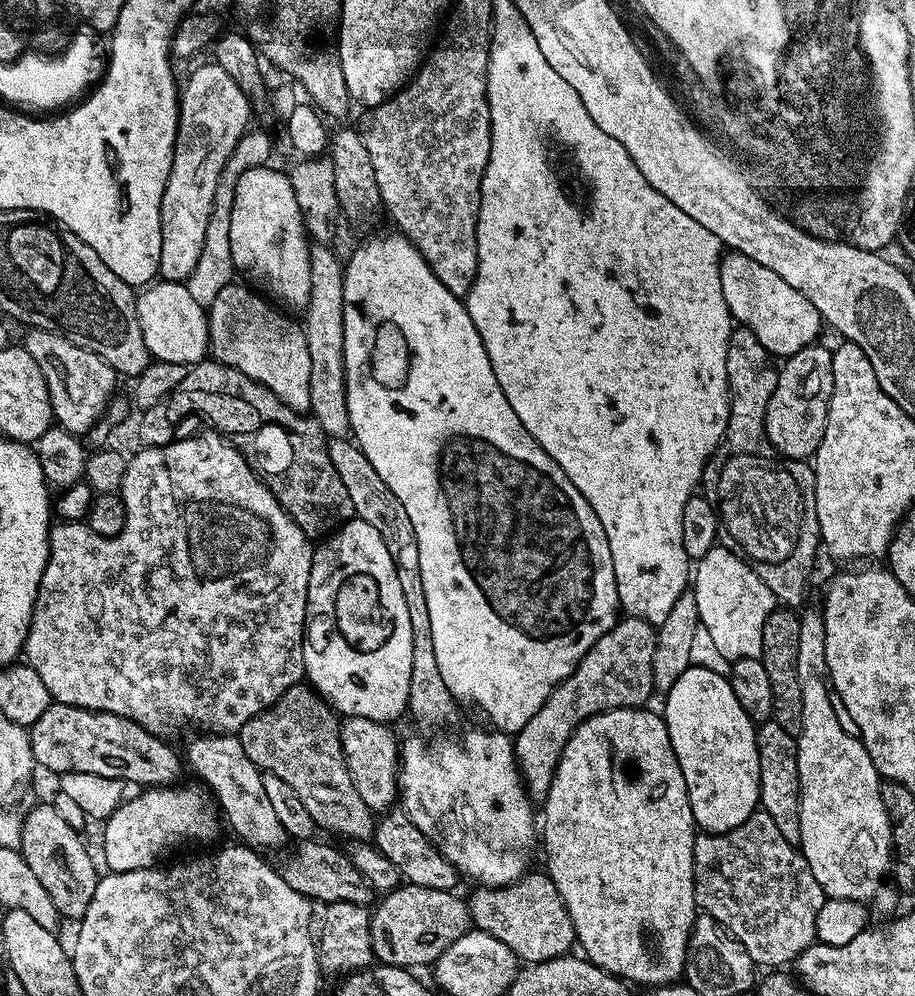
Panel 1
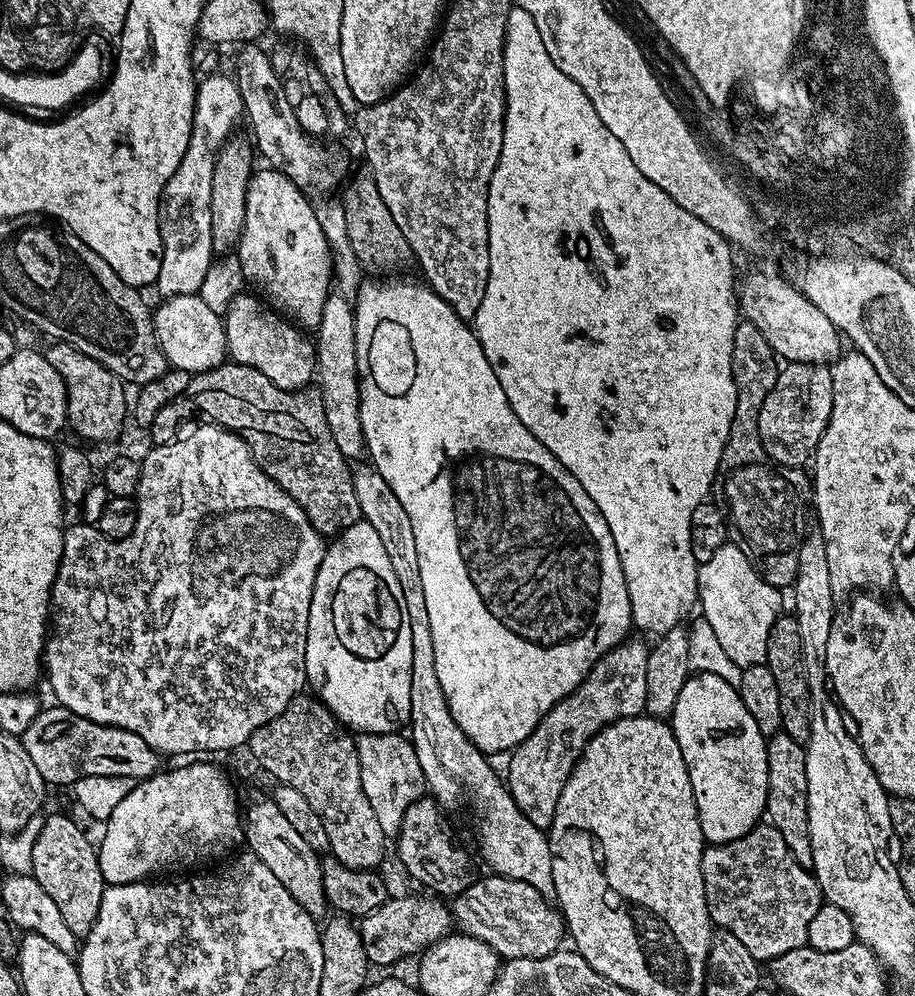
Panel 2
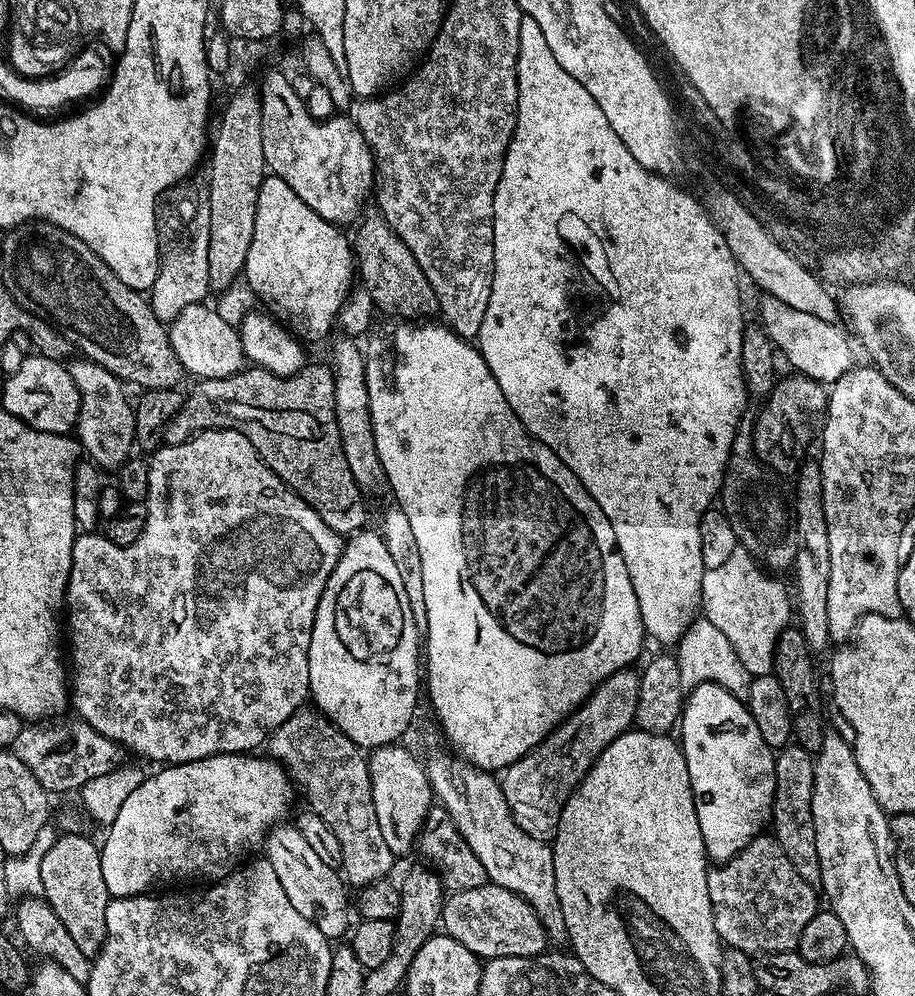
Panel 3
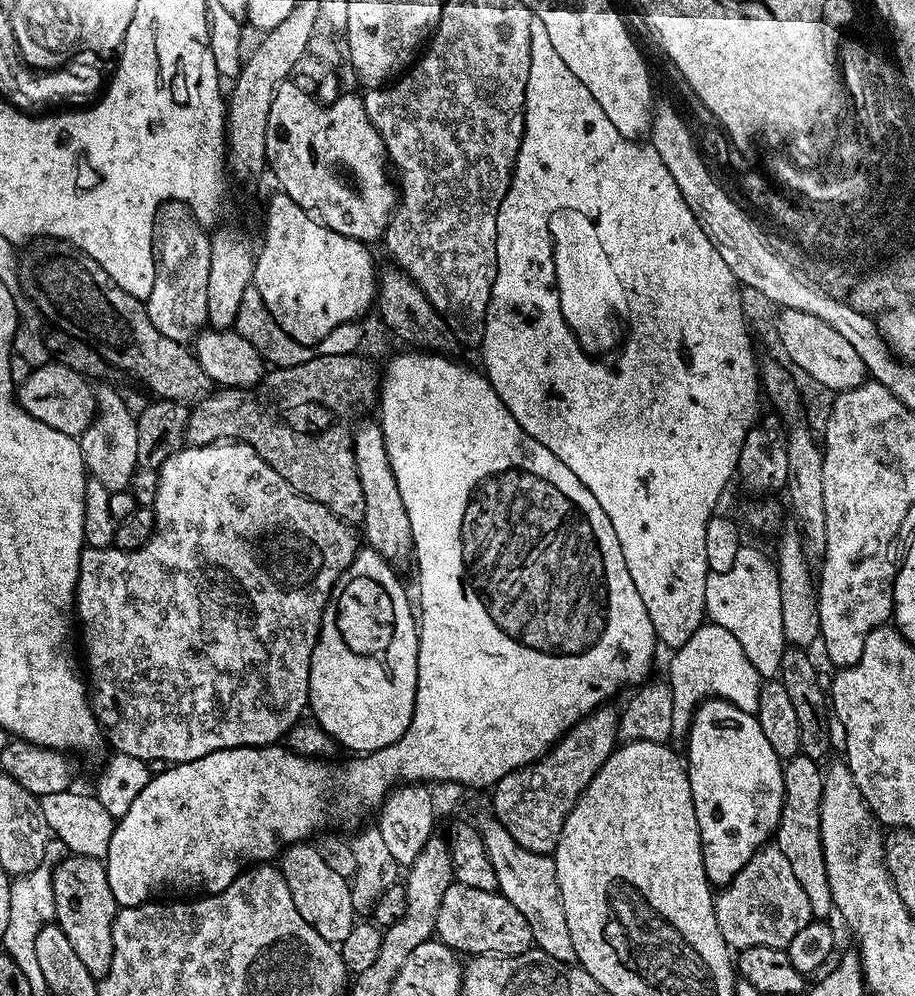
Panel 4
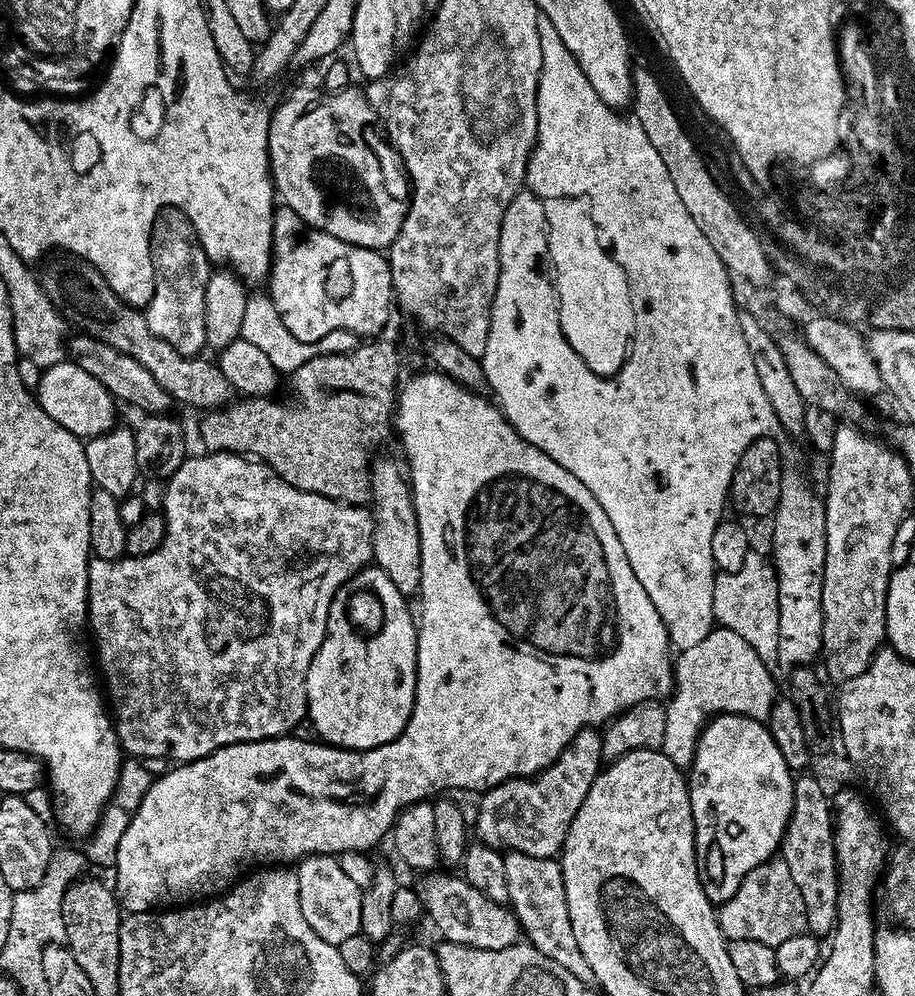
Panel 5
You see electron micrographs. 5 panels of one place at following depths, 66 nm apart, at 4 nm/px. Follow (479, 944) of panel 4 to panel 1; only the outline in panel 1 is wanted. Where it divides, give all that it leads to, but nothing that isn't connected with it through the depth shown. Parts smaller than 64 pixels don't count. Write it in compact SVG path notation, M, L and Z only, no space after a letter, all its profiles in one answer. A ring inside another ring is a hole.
M547 871L534 872L506 888L477 887L476 893L466 900L473 925L481 932L494 934L498 942L506 942L506 946L514 950L517 961L525 965L567 956L576 944L574 922L570 922L562 894L558 894L558 886L554 886Z

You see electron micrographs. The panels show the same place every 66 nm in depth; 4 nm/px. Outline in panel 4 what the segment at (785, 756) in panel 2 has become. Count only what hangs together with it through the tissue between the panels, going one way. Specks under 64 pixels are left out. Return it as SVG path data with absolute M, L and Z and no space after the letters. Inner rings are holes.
M799 754L790 757L784 764L784 801L782 814L774 833L775 847L786 854L799 885L806 890L810 900L813 917L828 918L833 915L832 891L830 878L826 878L826 858L822 854L822 830L820 829L820 811L822 810L822 790L824 789L824 772L817 761L809 756Z

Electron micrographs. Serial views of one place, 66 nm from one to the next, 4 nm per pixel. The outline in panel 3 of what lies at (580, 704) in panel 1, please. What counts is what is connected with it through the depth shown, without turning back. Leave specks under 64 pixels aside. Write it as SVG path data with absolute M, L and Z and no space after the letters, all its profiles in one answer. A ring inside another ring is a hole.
M624 668L621 672L610 674L538 747L503 769L499 777L502 794L506 794L512 817L522 830L526 830L526 834L545 842L555 837L568 795L592 769L602 750L633 727L639 693L639 671Z

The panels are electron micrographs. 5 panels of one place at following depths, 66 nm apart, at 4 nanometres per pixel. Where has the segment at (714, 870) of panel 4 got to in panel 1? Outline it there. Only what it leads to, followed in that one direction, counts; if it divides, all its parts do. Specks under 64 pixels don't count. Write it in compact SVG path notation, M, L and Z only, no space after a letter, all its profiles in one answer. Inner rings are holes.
M693 666L686 670L686 674L682 674L682 678L678 678L678 682L674 682L674 686L663 697L663 700L662 715L670 734L670 746L674 746L674 754L678 758L678 766L682 766L682 778L686 778L686 790L690 794L690 810L694 810L697 829L701 833L729 832L738 826L742 826L742 822L746 822L746 818L750 818L760 808L760 754L756 745L757 725L747 716L741 703L738 702L738 698L735 697L729 677L718 674L709 668Z

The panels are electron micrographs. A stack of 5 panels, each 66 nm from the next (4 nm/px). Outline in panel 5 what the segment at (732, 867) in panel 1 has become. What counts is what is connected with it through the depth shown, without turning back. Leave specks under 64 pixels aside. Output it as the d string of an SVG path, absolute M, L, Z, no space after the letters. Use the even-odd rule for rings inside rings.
M779 858L767 860L750 870L750 874L742 878L742 886L738 886L734 898L719 905L718 919L722 934L728 940L753 940L774 949L807 929L802 892L794 883L790 866Z

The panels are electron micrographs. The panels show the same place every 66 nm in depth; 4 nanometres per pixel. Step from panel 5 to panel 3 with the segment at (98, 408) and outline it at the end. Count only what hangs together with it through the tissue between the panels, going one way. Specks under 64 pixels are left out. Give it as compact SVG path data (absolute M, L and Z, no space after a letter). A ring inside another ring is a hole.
M37 354L25 355L24 361L14 374L3 381L4 396L2 402L10 414L14 414L24 424L34 430L63 436L76 427L80 413L80 395L74 378L70 378L67 367L58 361L50 361Z

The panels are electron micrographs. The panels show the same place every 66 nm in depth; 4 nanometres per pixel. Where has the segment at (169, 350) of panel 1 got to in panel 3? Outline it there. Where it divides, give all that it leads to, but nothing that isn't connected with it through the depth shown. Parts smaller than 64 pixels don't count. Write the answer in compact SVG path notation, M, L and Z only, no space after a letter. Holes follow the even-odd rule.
M201 302L194 306L186 306L178 318L170 322L168 337L174 354L178 354L180 367L185 373L188 372L192 378L209 380L210 378L226 378L239 372L246 367L246 357L242 350L240 333L237 325L226 322L216 313L215 307Z

